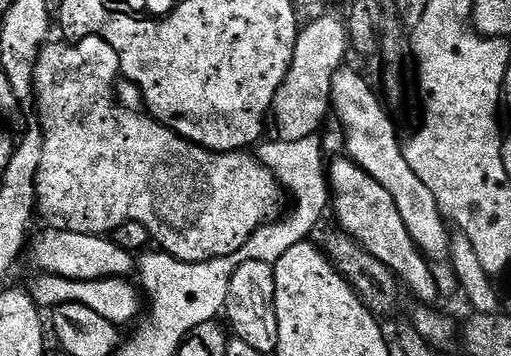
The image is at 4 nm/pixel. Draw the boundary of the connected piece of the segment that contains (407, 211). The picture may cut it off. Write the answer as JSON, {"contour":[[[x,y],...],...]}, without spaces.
{"contour":[[[341,67],[339,72],[332,75],[332,102],[330,105],[334,118],[336,114],[336,120],[340,123],[341,130],[344,131],[344,144],[348,147],[347,158],[390,192],[395,205],[398,206],[399,213],[402,214],[403,225],[406,226],[408,235],[424,256],[432,262],[447,261],[450,256],[450,232],[444,217],[440,215],[440,207],[434,194],[430,194],[430,186],[426,186],[422,182],[422,178],[418,178],[418,174],[414,174],[414,170],[410,170],[410,162],[406,162],[402,151],[402,140],[396,137],[396,128],[392,125],[391,118],[388,117],[387,110],[389,111],[389,109],[386,107],[385,101],[381,99],[378,92],[378,97],[376,97],[375,90],[354,69],[348,67]]]}

